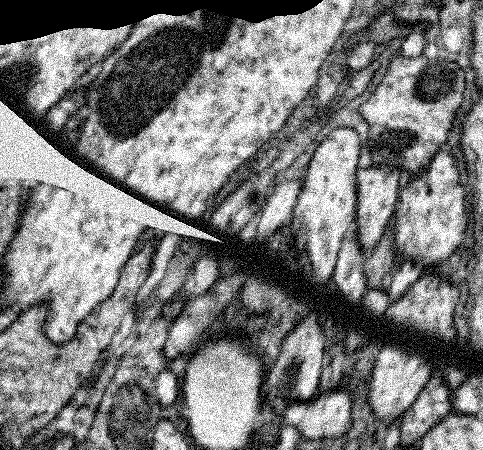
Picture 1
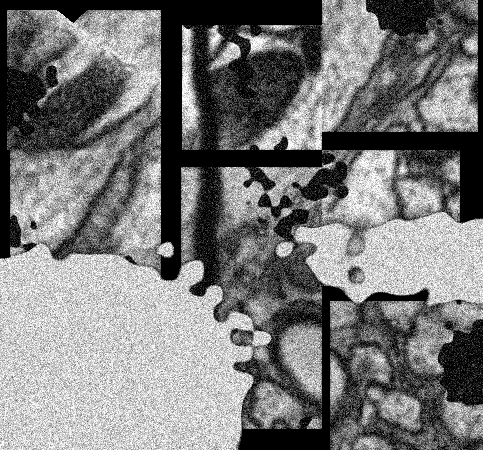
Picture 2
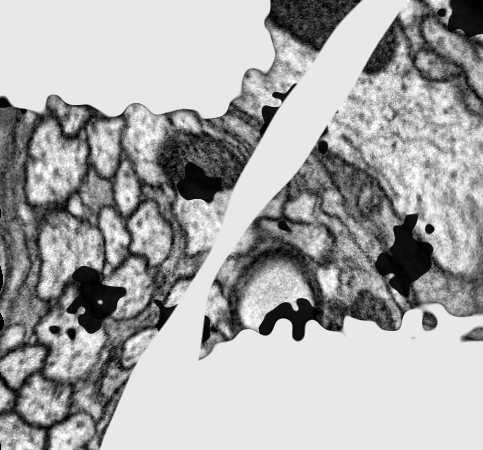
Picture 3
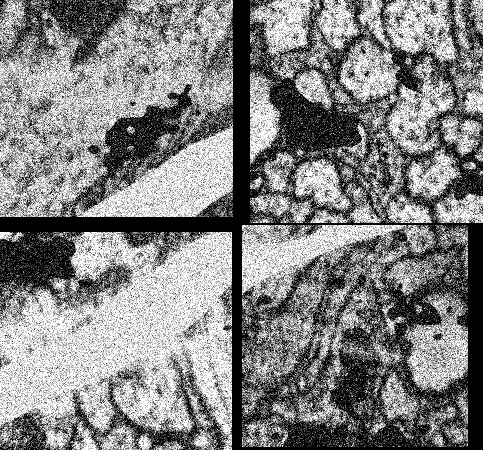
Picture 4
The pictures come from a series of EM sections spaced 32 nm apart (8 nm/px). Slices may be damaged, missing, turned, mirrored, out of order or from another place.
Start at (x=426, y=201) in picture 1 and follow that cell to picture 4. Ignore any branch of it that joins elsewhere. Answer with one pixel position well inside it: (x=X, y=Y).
(x=154, y=403)

